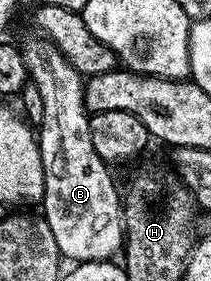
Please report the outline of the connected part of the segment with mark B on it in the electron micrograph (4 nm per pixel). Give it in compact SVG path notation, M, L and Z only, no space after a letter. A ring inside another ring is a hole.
M38 38L39 40L31 40L27 44L27 48L22 49L25 58L25 66L30 83L37 86L37 90L41 93L41 122L37 125L37 137L40 146L41 163L44 167L44 196L41 201L41 215L43 219L49 222L49 230L53 230L53 239L57 241L60 257L71 259L71 262L82 262L84 260L110 260L114 261L124 251L125 233L124 233L124 205L121 203L121 188L115 185L115 180L111 177L112 169L107 161L101 158L101 154L97 154L97 150L93 150L93 134L89 130L89 122L91 116L85 106L85 90L83 85L85 78L71 63L60 54L57 46L46 38Z

